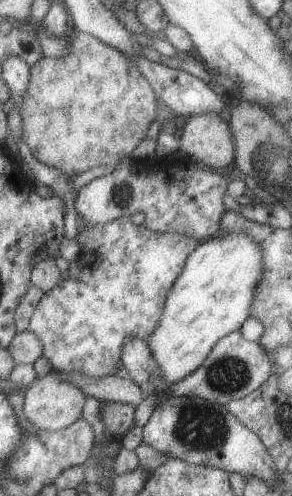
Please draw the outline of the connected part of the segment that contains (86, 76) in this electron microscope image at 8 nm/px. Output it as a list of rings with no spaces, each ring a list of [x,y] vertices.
[[[75,27],[69,34],[73,40],[72,54],[64,57],[43,55],[31,67],[30,88],[21,115],[26,144],[39,162],[72,176],[98,166],[118,166],[124,158],[131,156],[146,139],[150,124],[159,119],[161,101],[130,57]]]

